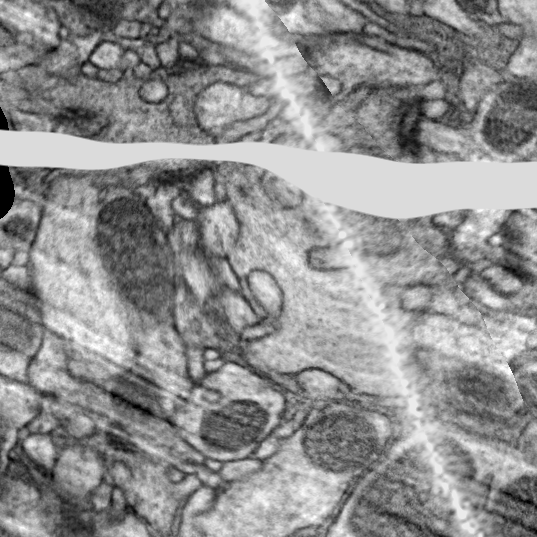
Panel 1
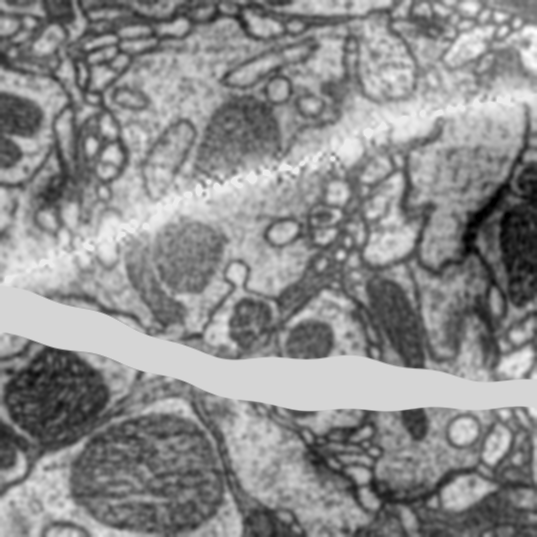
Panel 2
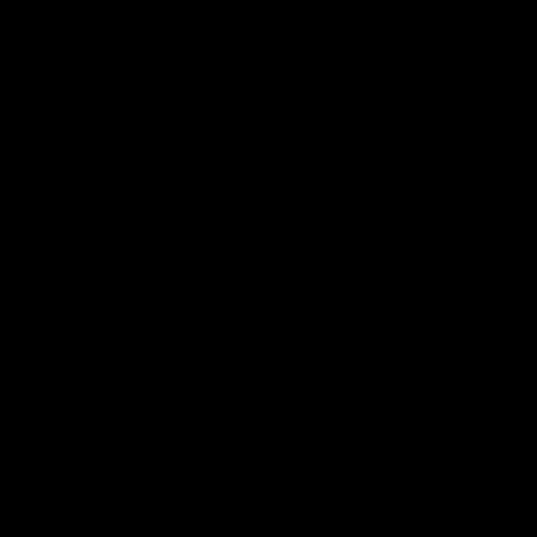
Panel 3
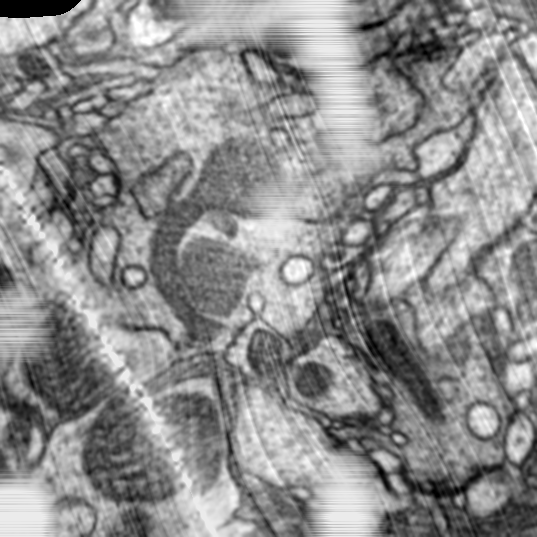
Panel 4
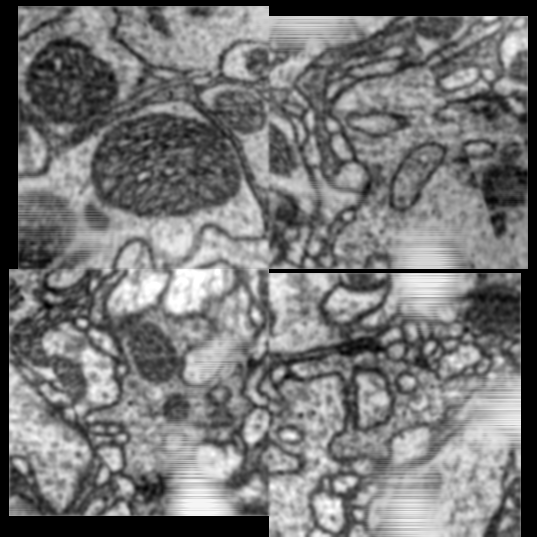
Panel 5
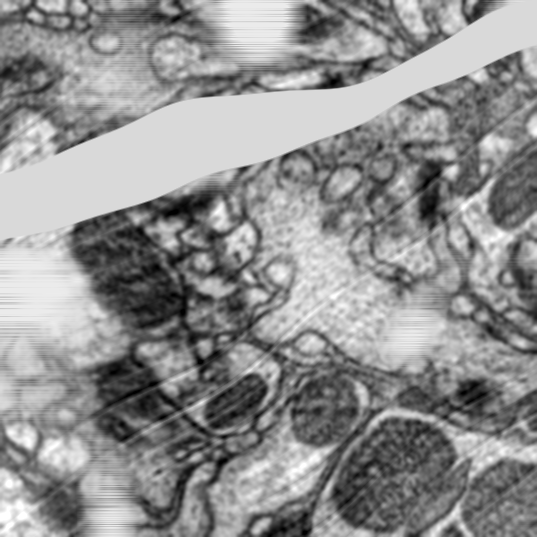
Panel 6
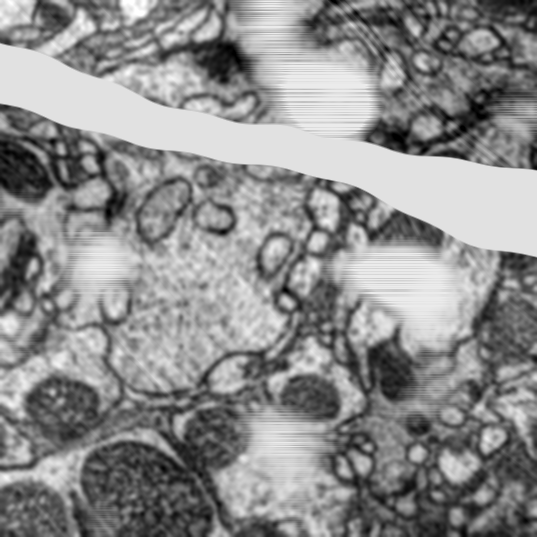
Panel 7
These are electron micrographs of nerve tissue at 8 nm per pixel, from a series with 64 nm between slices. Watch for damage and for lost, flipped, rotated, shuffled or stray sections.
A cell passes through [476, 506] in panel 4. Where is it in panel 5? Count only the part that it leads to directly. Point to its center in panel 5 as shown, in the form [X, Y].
[216, 463]

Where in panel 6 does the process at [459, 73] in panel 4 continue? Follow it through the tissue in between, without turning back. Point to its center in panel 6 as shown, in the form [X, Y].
[55, 0]

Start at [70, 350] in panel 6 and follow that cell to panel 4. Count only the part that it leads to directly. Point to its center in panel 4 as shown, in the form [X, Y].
[494, 186]

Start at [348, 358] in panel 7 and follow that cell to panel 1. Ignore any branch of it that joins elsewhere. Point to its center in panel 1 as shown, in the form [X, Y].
[198, 371]

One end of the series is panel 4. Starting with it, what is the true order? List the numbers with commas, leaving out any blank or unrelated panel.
4, 2, 5, 7, 1, 6

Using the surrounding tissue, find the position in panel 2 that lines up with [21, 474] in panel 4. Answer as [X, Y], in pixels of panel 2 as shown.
[6, 493]

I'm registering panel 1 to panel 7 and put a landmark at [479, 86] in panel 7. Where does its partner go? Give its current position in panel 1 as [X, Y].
[105, 104]

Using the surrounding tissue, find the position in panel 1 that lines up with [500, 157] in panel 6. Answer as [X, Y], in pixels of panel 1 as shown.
[488, 94]

